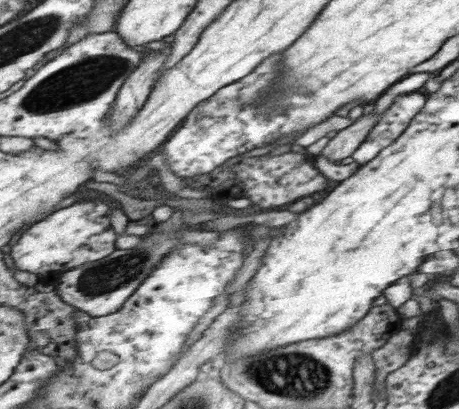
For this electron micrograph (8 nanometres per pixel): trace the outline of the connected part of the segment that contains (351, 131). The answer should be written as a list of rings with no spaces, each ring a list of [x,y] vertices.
[[[364,115],[356,121],[356,125],[350,125],[346,129],[342,129],[340,133],[336,133],[330,141],[328,147],[324,149],[324,157],[328,157],[328,161],[337,163],[344,157],[350,157],[350,153],[364,141],[366,133],[370,131],[370,127],[376,123],[380,115]]]

